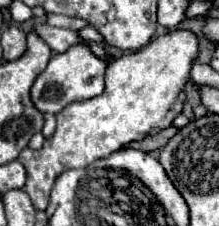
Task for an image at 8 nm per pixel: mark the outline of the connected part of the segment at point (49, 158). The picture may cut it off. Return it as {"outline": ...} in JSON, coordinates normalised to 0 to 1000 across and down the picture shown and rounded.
{"outline":[[[799,128],[735,164],[708,164],[653,217],[507,270],[489,296],[489,323],[479,323],[479,412],[452,429],[425,429],[397,447],[352,447],[352,456],[324,456],[315,473],[297,473],[260,509],[251,597],[233,615],[215,615],[178,668],[151,668],[132,650],[114,668],[96,668],[87,712],[123,748],[123,810],[114,810],[105,845],[142,872],[160,925],[215,925],[233,836],[288,757],[397,739],[406,721],[425,721],[443,704],[498,695],[516,668],[543,668],[562,642],[580,642],[598,624],[644,624],[680,597],[717,597],[726,580],[763,571],[790,544],[790,527],[836,491],[845,376],[872,341],[872,296],[900,270],[900,243],[909,243],[900,155],[854,128]]]}

